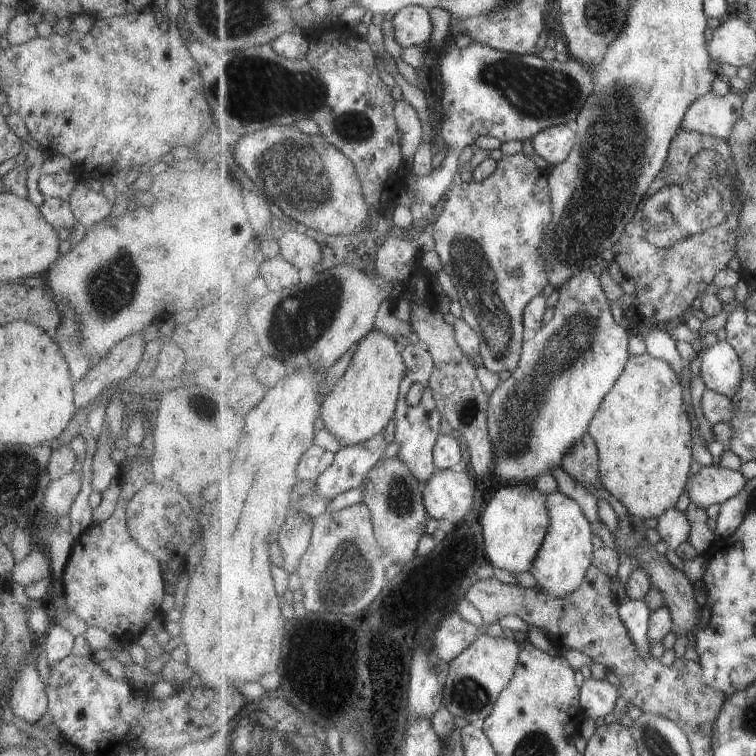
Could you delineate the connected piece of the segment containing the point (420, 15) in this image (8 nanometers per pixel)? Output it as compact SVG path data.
M411 5L393 17L394 40L402 47L424 45L433 34L433 20L428 8Z

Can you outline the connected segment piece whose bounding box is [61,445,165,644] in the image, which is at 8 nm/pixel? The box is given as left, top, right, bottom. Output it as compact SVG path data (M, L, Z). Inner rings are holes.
M140 445L126 449L124 456L127 459L125 466L121 466L121 473L115 476L120 493L116 501L112 514L98 524L89 525L76 540L76 547L71 547L65 568L62 572L62 597L65 599L67 608L71 610L77 618L82 620L90 628L98 627L110 637L114 637L122 644L135 642L143 633L145 625L155 617L161 617L159 604L163 600L163 578L161 578L161 566L159 561L146 550L143 550L129 536L126 525L125 504L127 500L135 494L135 491L153 481L151 476L151 466L149 461L135 460L133 456L139 452Z

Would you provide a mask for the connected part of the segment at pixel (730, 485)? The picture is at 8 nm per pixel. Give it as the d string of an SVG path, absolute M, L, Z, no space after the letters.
M714 464L705 465L690 478L686 491L690 502L706 509L711 504L722 505L737 496L747 486L747 481L740 470L730 470Z

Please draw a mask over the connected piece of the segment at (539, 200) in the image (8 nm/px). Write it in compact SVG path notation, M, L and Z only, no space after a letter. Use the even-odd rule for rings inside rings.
M523 153L503 154L497 170L483 182L468 177L456 181L450 189L443 211L430 228L443 269L450 275L459 293L463 317L481 335L482 364L495 374L517 370L529 336L523 324L525 308L550 284L539 246L545 238L545 226L551 222L551 196L549 173L539 168L531 156Z

